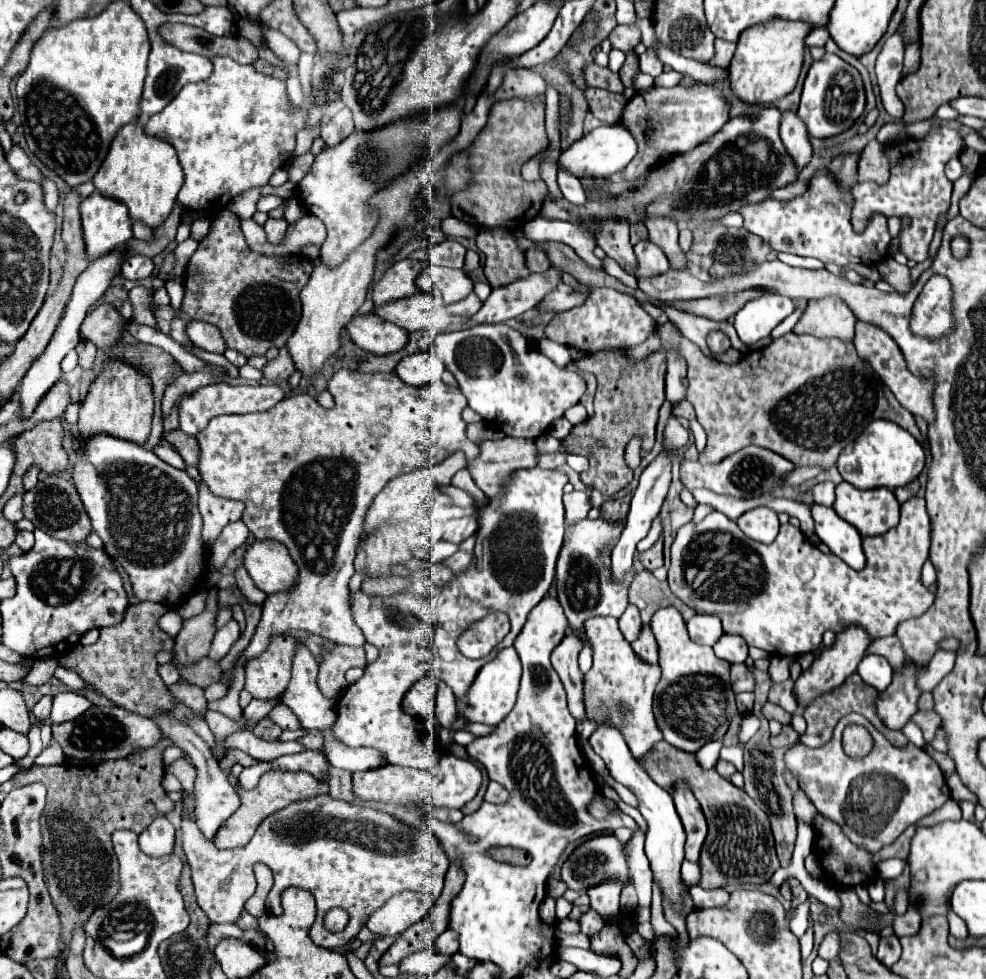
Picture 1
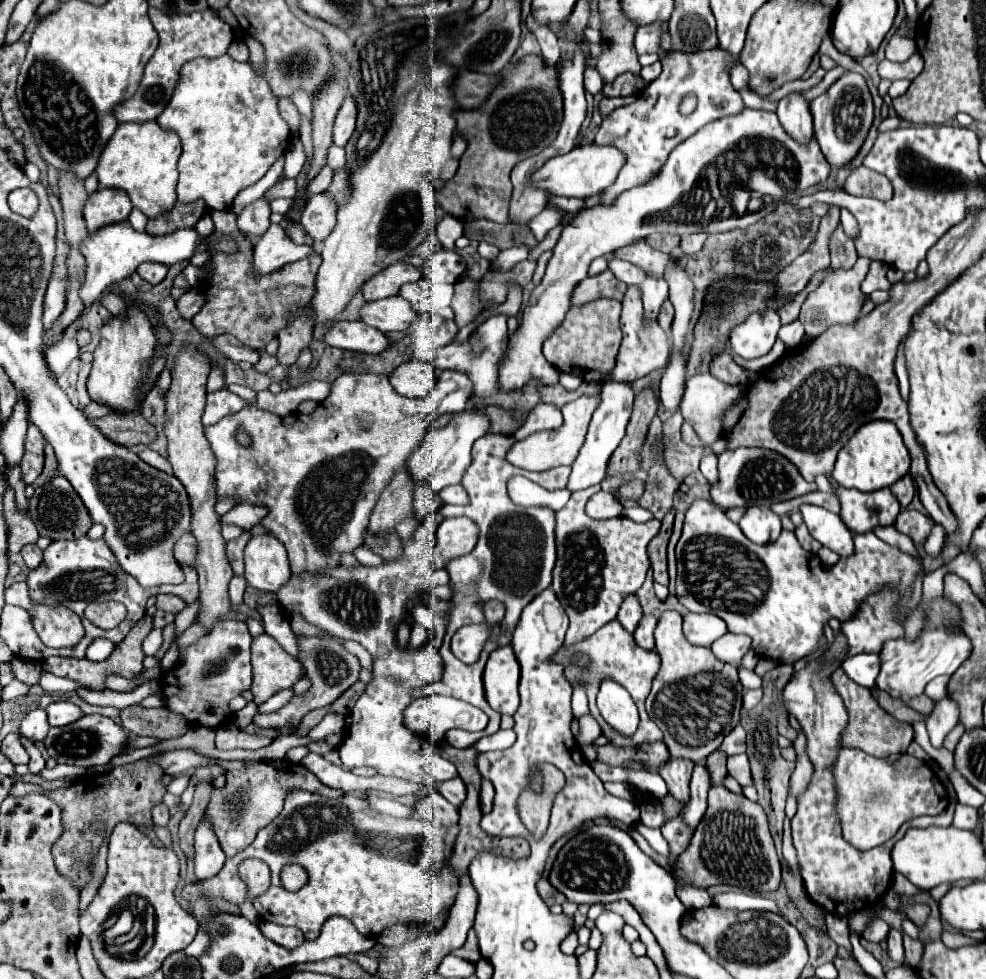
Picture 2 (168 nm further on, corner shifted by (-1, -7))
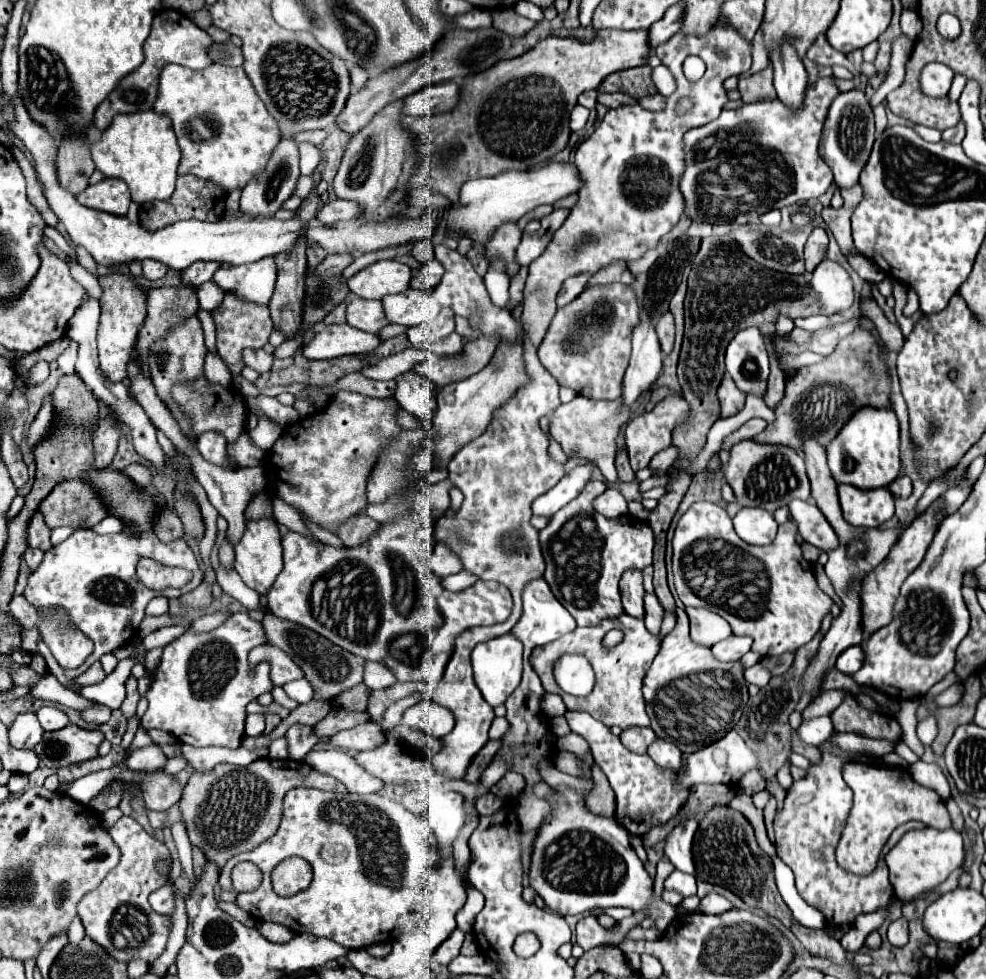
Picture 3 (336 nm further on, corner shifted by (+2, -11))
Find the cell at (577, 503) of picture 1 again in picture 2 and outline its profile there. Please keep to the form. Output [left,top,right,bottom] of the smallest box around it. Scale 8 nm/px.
[586,491,622,519]

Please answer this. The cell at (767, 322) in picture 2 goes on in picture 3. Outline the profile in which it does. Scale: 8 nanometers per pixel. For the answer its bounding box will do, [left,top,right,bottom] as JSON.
[725,327,769,397]

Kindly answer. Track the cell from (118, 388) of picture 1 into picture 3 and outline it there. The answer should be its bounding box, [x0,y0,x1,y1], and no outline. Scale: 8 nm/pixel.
[97,273,147,383]

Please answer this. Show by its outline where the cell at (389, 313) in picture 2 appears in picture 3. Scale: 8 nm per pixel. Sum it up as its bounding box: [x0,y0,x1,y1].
[347,297,387,333]

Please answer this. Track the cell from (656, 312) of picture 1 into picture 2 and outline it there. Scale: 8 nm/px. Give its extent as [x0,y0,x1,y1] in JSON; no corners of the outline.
[572,269,626,307]

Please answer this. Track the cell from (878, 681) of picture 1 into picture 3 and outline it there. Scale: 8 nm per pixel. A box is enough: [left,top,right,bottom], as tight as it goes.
[837,645,863,675]

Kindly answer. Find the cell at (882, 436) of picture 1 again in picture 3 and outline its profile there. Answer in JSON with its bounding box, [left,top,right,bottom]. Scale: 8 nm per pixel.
[827,409,901,489]

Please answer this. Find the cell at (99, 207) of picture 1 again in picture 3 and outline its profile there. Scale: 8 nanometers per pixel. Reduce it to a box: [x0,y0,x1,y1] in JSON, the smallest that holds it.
[77,179,131,215]

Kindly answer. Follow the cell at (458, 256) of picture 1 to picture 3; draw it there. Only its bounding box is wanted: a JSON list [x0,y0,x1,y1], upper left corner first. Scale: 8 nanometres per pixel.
[409,259,445,291]

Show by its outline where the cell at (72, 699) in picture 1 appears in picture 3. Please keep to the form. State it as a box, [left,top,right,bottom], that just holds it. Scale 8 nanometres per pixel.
[37,707,69,731]

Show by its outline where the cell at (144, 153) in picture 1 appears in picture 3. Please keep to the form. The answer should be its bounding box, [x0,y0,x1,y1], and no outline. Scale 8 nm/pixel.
[91,109,181,205]

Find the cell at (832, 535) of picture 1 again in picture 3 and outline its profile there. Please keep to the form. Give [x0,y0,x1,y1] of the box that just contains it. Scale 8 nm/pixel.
[789,499,839,551]

